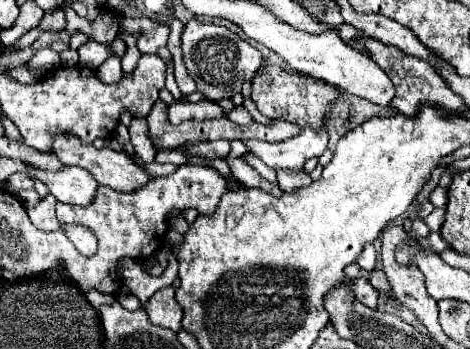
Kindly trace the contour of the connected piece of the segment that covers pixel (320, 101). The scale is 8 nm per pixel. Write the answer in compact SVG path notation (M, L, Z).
M276 64L264 66L262 72L258 72L252 78L252 94L250 94L258 112L262 112L274 120L278 118L278 120L298 124L300 128L304 128L304 126L322 128L326 110L340 96L342 96L342 92L336 90L334 86L326 84L324 80L310 78L304 72L302 74L292 72L292 70L286 70L284 66L276 66Z

